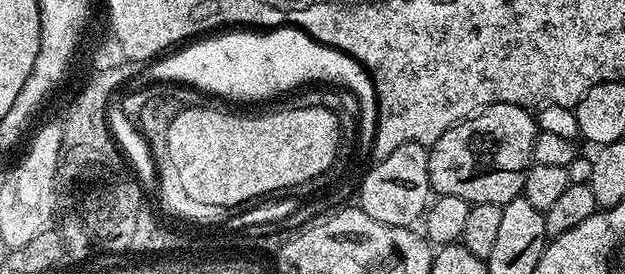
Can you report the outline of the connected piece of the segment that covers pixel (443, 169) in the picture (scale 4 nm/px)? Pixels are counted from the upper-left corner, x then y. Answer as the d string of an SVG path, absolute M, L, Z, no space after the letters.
M496 103L461 120L447 129L429 148L429 186L437 195L463 197L469 204L506 204L518 198L525 189L525 172L533 160L533 146L539 134L536 118L526 108L510 103Z

